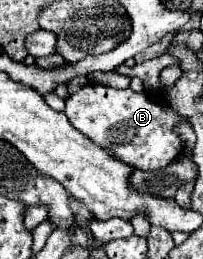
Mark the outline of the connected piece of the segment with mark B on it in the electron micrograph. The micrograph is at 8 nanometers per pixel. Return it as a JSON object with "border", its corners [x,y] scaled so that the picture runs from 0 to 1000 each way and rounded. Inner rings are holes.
{"border":[[[429,320],[379,359],[340,367],[320,398],[320,444],[369,498],[645,645],[704,660],[813,653],[901,583],[901,552],[882,521],[862,521],[852,490],[911,459],[842,421],[813,429],[783,375],[744,351],[665,359],[645,344],[557,344],[488,320]]]}

